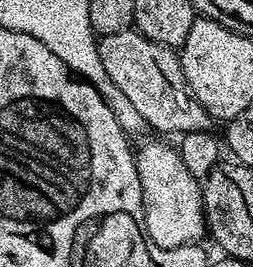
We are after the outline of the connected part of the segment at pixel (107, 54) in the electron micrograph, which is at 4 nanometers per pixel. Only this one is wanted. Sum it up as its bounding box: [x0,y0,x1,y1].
[95,28,210,136]

